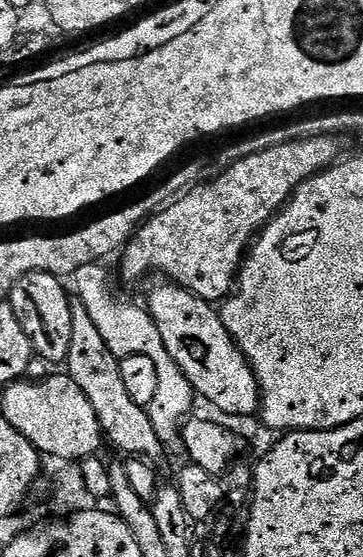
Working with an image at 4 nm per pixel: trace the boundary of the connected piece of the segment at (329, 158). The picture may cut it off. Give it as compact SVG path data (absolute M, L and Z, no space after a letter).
M319 135L316 138L299 138L294 142L273 146L245 156L220 169L214 178L190 187L177 200L152 214L123 246L121 259L123 258L124 276L135 282L138 278L145 277L150 270L155 274L168 274L171 277L168 279L174 285L182 286L212 304L222 303L232 293L245 255L263 227L290 202L292 194L306 178L312 178L320 170L335 165L340 157L339 146L335 141L334 137Z

